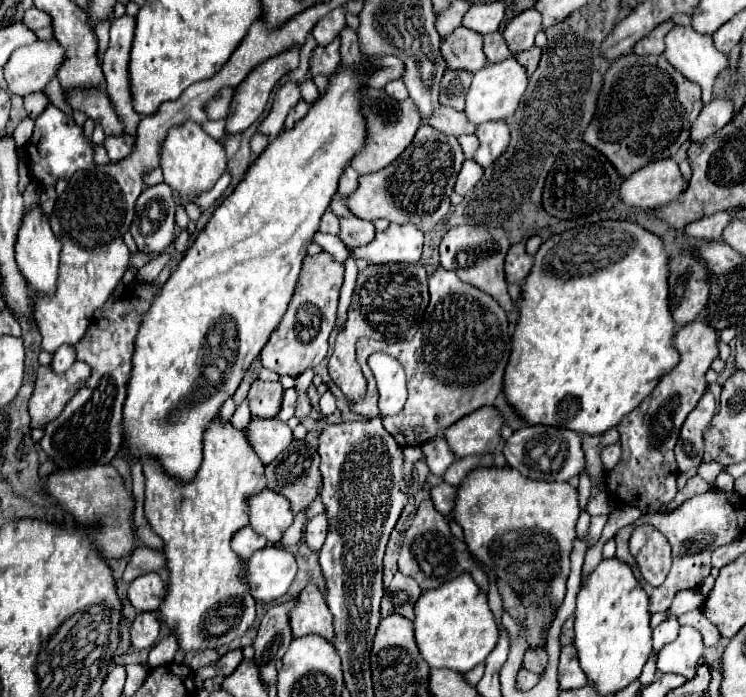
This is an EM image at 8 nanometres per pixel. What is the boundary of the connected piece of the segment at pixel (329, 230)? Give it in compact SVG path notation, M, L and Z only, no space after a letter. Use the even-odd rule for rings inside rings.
M324 212L324 216L322 216L322 222L320 222L320 226L318 226L318 230L320 232L326 232L326 234L338 234L338 222L336 222L336 216L332 214L332 212Z

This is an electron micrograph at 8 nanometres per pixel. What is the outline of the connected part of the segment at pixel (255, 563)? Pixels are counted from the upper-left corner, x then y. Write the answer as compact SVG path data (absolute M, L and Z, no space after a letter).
M266 546L264 550L254 552L242 564L244 564L244 568L240 570L240 578L250 586L250 594L256 600L262 600L262 602L272 602L272 600L284 596L288 592L294 576L296 576L296 560L294 560L294 554L288 552L282 546Z

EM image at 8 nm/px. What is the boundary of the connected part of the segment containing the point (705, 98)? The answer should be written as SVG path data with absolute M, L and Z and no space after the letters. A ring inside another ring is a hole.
M674 26L666 34L664 56L684 78L688 78L688 80L692 80L692 82L702 86L702 102L708 104L710 102L710 94L712 94L712 84L714 84L716 76L728 66L728 58L714 48L712 36L696 34L696 30L692 30L692 26Z

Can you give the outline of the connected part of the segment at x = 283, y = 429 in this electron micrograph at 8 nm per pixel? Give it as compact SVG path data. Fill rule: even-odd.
M252 418L246 428L246 438L260 460L268 464L292 442L292 430L278 418Z

